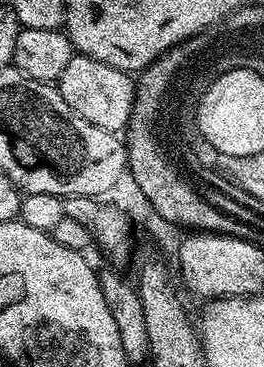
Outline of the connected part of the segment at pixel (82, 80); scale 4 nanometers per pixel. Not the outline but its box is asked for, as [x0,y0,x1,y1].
[55,55,135,134]

